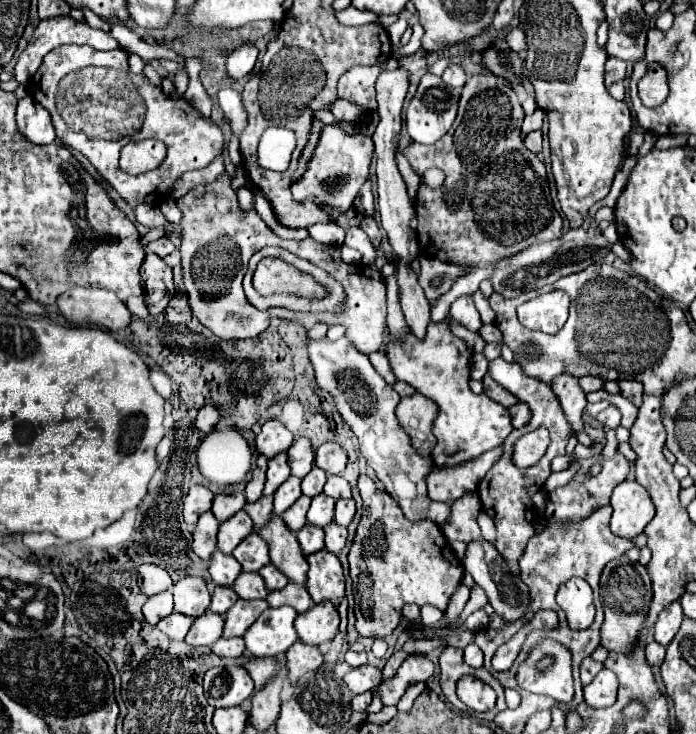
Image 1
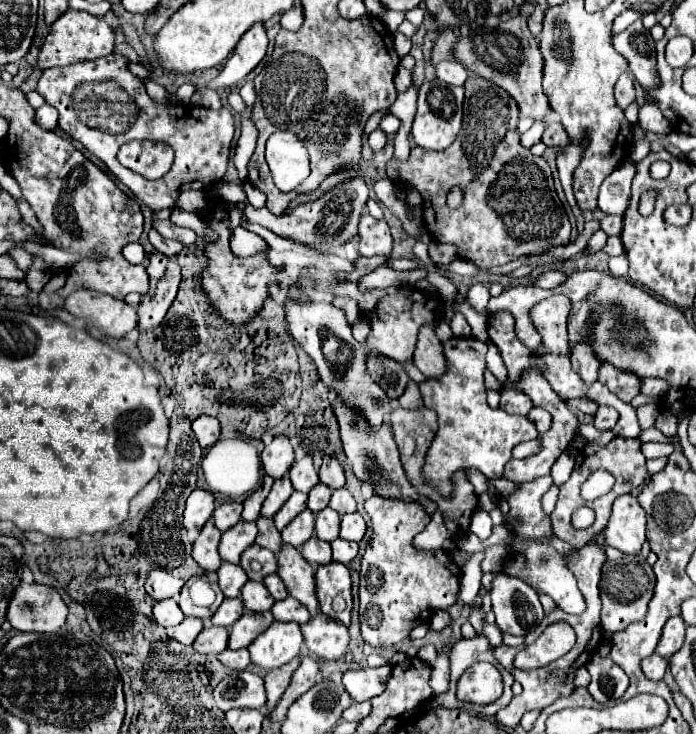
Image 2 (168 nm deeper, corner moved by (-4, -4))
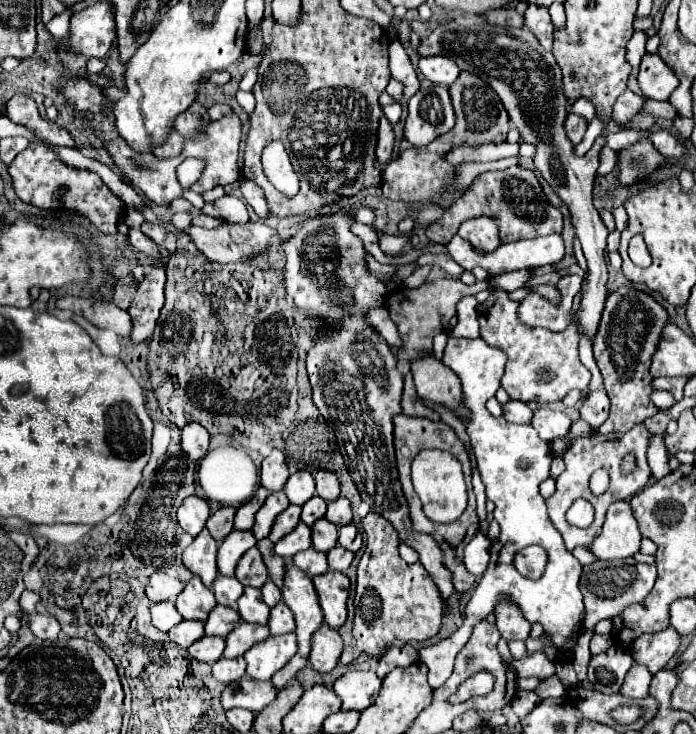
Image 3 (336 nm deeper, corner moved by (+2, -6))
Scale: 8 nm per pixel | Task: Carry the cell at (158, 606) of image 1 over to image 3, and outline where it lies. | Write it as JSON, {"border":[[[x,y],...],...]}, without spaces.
{"border":[[[172,602],[152,604],[150,612],[152,612],[152,624],[162,632],[168,632],[172,626],[176,626],[182,620]]]}

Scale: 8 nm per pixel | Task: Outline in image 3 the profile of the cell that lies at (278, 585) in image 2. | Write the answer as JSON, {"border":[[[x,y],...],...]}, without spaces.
{"border":[[[268,580],[268,582],[260,588],[260,592],[262,592],[262,596],[264,596],[264,602],[266,602],[270,608],[276,606],[276,604],[282,600],[282,594],[280,594],[278,586],[276,586],[272,580]]]}

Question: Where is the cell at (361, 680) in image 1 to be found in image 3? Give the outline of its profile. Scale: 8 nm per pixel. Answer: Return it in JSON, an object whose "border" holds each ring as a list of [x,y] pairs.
{"border":[[[350,670],[340,676],[332,688],[342,698],[342,710],[364,710],[376,700],[380,682],[382,680],[372,670]]]}

